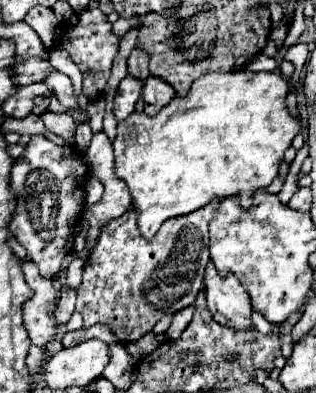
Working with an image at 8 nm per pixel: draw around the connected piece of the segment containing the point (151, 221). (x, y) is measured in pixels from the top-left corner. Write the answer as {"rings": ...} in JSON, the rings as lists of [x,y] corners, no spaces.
{"rings":[[[276,71],[208,73],[196,79],[184,97],[176,95],[168,105],[164,105],[158,115],[150,117],[146,113],[132,113],[128,119],[118,123],[120,131],[112,141],[116,159],[114,171],[130,189],[132,207],[138,213],[138,229],[144,239],[156,235],[166,219],[192,213],[212,197],[224,199],[240,195],[240,205],[248,209],[254,189],[272,183],[278,175],[278,163],[284,157],[284,151],[290,147],[294,135],[300,133],[298,123],[288,115],[284,103],[286,93],[288,81]]]}

